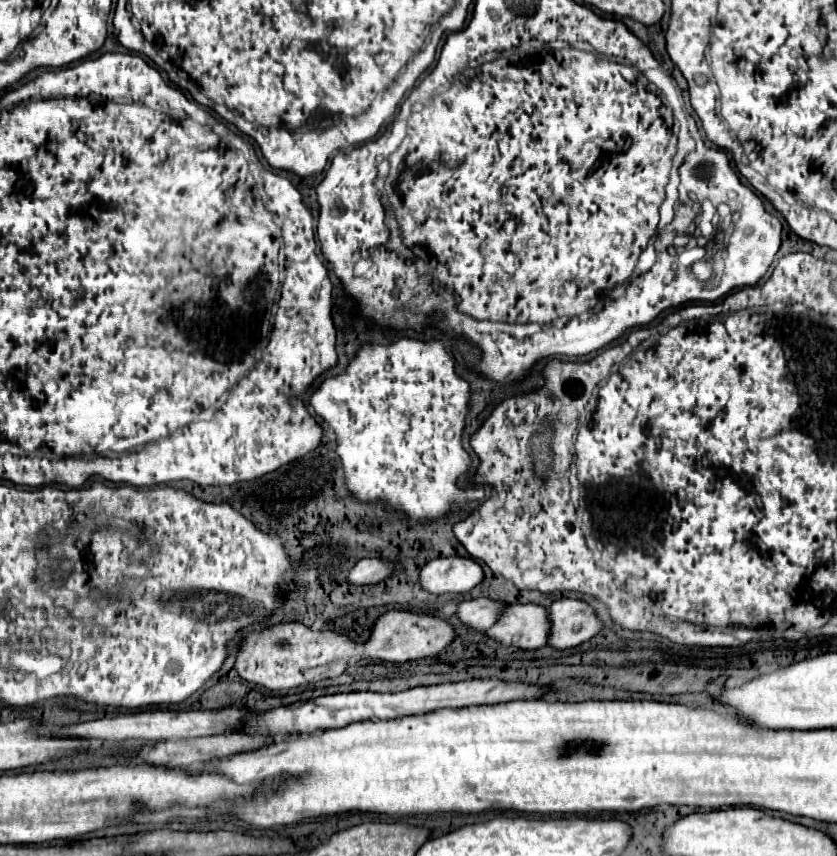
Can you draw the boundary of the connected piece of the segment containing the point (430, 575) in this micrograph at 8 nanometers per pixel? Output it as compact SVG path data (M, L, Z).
M438 557L420 569L420 589L430 595L468 593L482 579L482 567L466 557Z

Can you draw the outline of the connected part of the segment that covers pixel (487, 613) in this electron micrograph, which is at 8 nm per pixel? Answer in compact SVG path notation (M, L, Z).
M468 599L468 601L462 601L456 609L456 617L470 629L470 631L486 631L488 625L494 625L494 619L498 619L498 609L502 609L502 605L506 603L500 603L500 601L492 601L492 599Z

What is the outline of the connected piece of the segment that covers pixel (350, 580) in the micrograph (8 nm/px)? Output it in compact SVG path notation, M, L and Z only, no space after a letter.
M360 559L346 577L348 585L370 585L378 583L392 573L392 565L382 559Z

